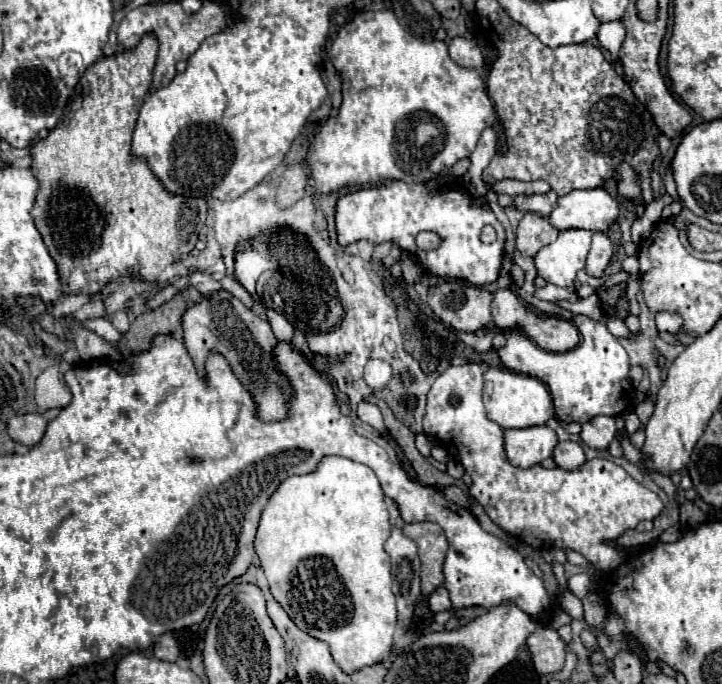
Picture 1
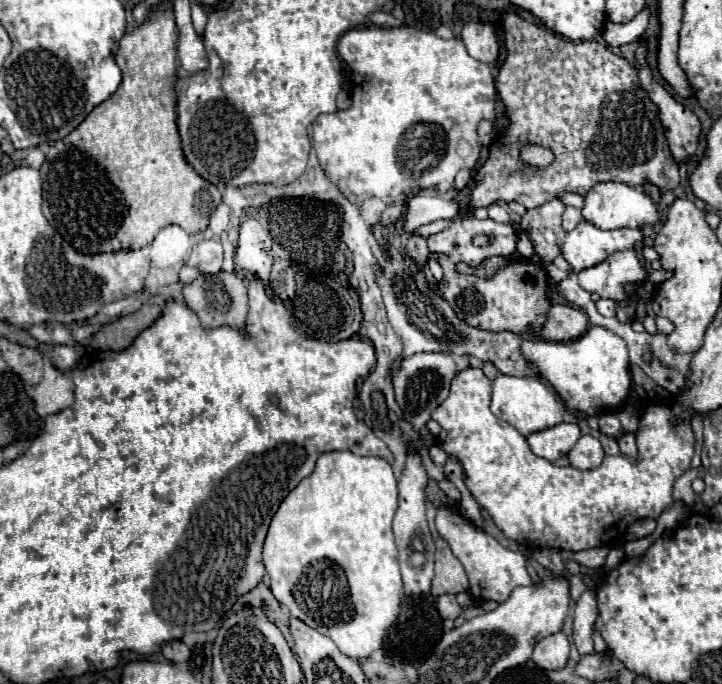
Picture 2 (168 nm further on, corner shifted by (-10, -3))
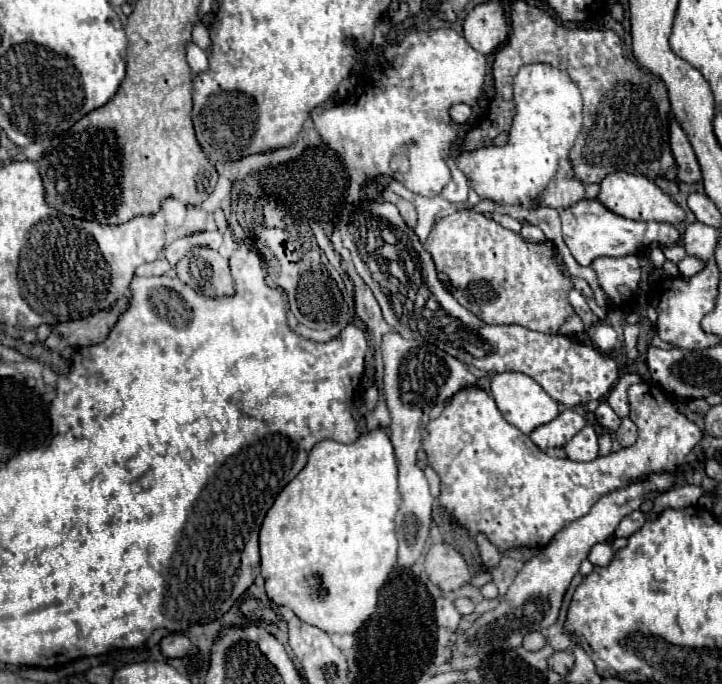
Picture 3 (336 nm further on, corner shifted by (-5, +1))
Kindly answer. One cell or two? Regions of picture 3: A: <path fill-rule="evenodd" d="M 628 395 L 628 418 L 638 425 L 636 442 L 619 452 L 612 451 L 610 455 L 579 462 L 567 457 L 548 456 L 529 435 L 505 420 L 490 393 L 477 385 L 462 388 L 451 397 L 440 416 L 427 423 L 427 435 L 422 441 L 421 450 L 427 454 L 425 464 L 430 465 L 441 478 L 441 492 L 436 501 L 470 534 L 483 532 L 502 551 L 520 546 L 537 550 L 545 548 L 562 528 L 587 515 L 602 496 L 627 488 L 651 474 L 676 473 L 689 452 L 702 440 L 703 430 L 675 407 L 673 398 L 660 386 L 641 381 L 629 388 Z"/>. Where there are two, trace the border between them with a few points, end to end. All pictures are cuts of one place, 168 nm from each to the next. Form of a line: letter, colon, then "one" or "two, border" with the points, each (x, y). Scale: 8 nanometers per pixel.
A: one

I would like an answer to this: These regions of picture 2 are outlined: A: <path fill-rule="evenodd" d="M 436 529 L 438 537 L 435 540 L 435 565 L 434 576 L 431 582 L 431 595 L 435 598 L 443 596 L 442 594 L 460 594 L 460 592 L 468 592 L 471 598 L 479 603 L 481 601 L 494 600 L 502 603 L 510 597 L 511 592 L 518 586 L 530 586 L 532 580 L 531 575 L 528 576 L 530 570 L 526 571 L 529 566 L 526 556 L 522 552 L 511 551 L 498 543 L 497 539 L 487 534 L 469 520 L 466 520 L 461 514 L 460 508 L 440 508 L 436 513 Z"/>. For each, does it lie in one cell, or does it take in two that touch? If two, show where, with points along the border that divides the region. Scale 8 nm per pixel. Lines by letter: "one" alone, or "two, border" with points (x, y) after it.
A: two, border (440, 537), (449, 545), (453, 555), (464, 568), (468, 581), (467, 591)

